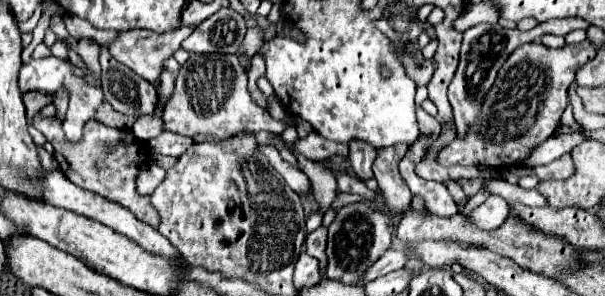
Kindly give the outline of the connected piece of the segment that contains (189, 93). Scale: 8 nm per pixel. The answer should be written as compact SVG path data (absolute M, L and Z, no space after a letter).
M192 54L180 68L174 94L170 96L164 114L164 130L194 138L198 134L212 134L216 138L230 138L242 128L282 132L286 124L274 120L270 112L258 106L248 92L248 72L240 64L240 54Z

